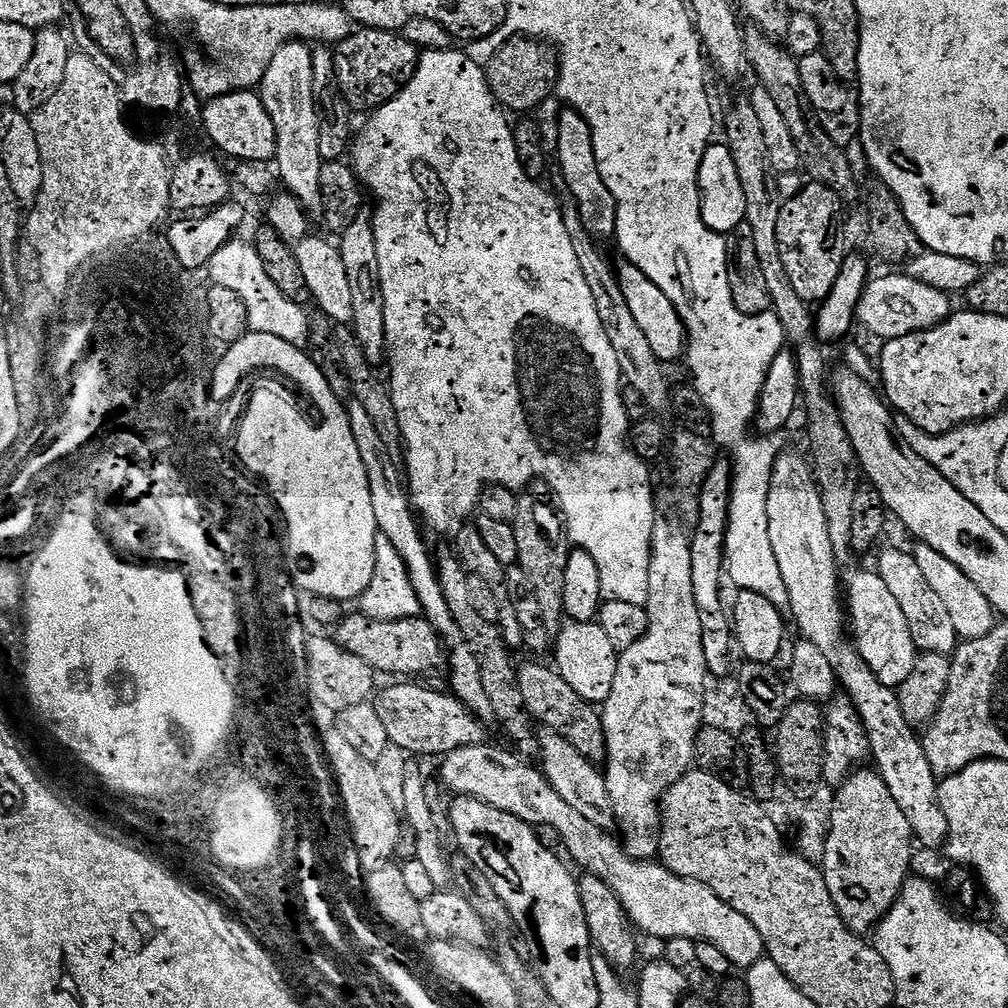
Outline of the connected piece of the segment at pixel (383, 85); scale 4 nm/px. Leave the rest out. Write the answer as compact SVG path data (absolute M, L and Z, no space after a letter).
M361 27L359 30L353 31L350 38L335 45L336 81L340 83L342 94L347 98L348 104L353 110L360 110L360 108L375 110L393 100L407 86L410 78L414 78L416 67L420 61L420 53L421 49L415 48L400 32Z

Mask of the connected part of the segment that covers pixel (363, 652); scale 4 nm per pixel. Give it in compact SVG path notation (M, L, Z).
M352 614L345 615L344 619L341 620L339 624L337 624L334 628L334 639L338 646L342 646L346 649L350 654L354 654L354 658L362 658L362 662L366 662L366 666L370 666L373 670L373 673L381 674L380 672L385 672L386 675L392 676L388 678L420 678L420 675L423 672L432 672L436 667L439 666L440 663L445 663L446 660L446 645L439 635L436 632L432 623L429 620L425 620L423 615L411 616L410 618L402 618L401 620L375 620L374 618L370 618L369 616L365 616L363 614L355 614L356 616L352 616Z

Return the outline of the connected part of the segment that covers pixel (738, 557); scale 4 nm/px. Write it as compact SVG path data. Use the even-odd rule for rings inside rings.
M761 435L757 439L748 440L736 448L737 458L748 460L748 464L737 463L732 473L728 532L724 544L726 576L737 584L737 589L762 594L762 598L770 598L776 608L784 610L790 602L790 594L786 594L786 582L782 582L782 570L778 570L778 558L774 558L774 549L770 546L770 522L766 516L772 471L782 445L771 435Z

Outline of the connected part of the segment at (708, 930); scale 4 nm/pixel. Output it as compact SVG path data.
M485 742L449 752L439 761L439 764L438 779L449 793L456 796L478 798L482 802L494 806L494 810L506 810L506 814L514 814L514 818L533 826L537 824L554 826L554 830L558 830L558 838L563 851L568 851L569 857L567 856L567 859L573 865L581 864L585 873L607 880L608 885L614 890L614 894L618 894L624 909L628 911L629 921L643 935L645 932L646 935L657 936L660 940L692 940L691 942L703 942L710 946L718 946L718 950L722 950L722 954L726 954L726 958L730 958L732 967L736 970L739 968L741 970L750 969L757 962L765 959L762 934L758 934L758 930L754 926L754 922L750 922L750 918L738 914L738 910L734 910L734 906L722 902L722 898L718 898L718 894L714 894L714 890L710 890L702 882L682 878L659 862L630 858L626 854L623 843L615 835L594 826L594 822L586 822L586 818L582 818L582 814L578 814L578 810L572 809L558 795L558 790L554 790L554 786L550 786L543 771L515 751L509 750L507 752L504 748L495 748L491 742Z

